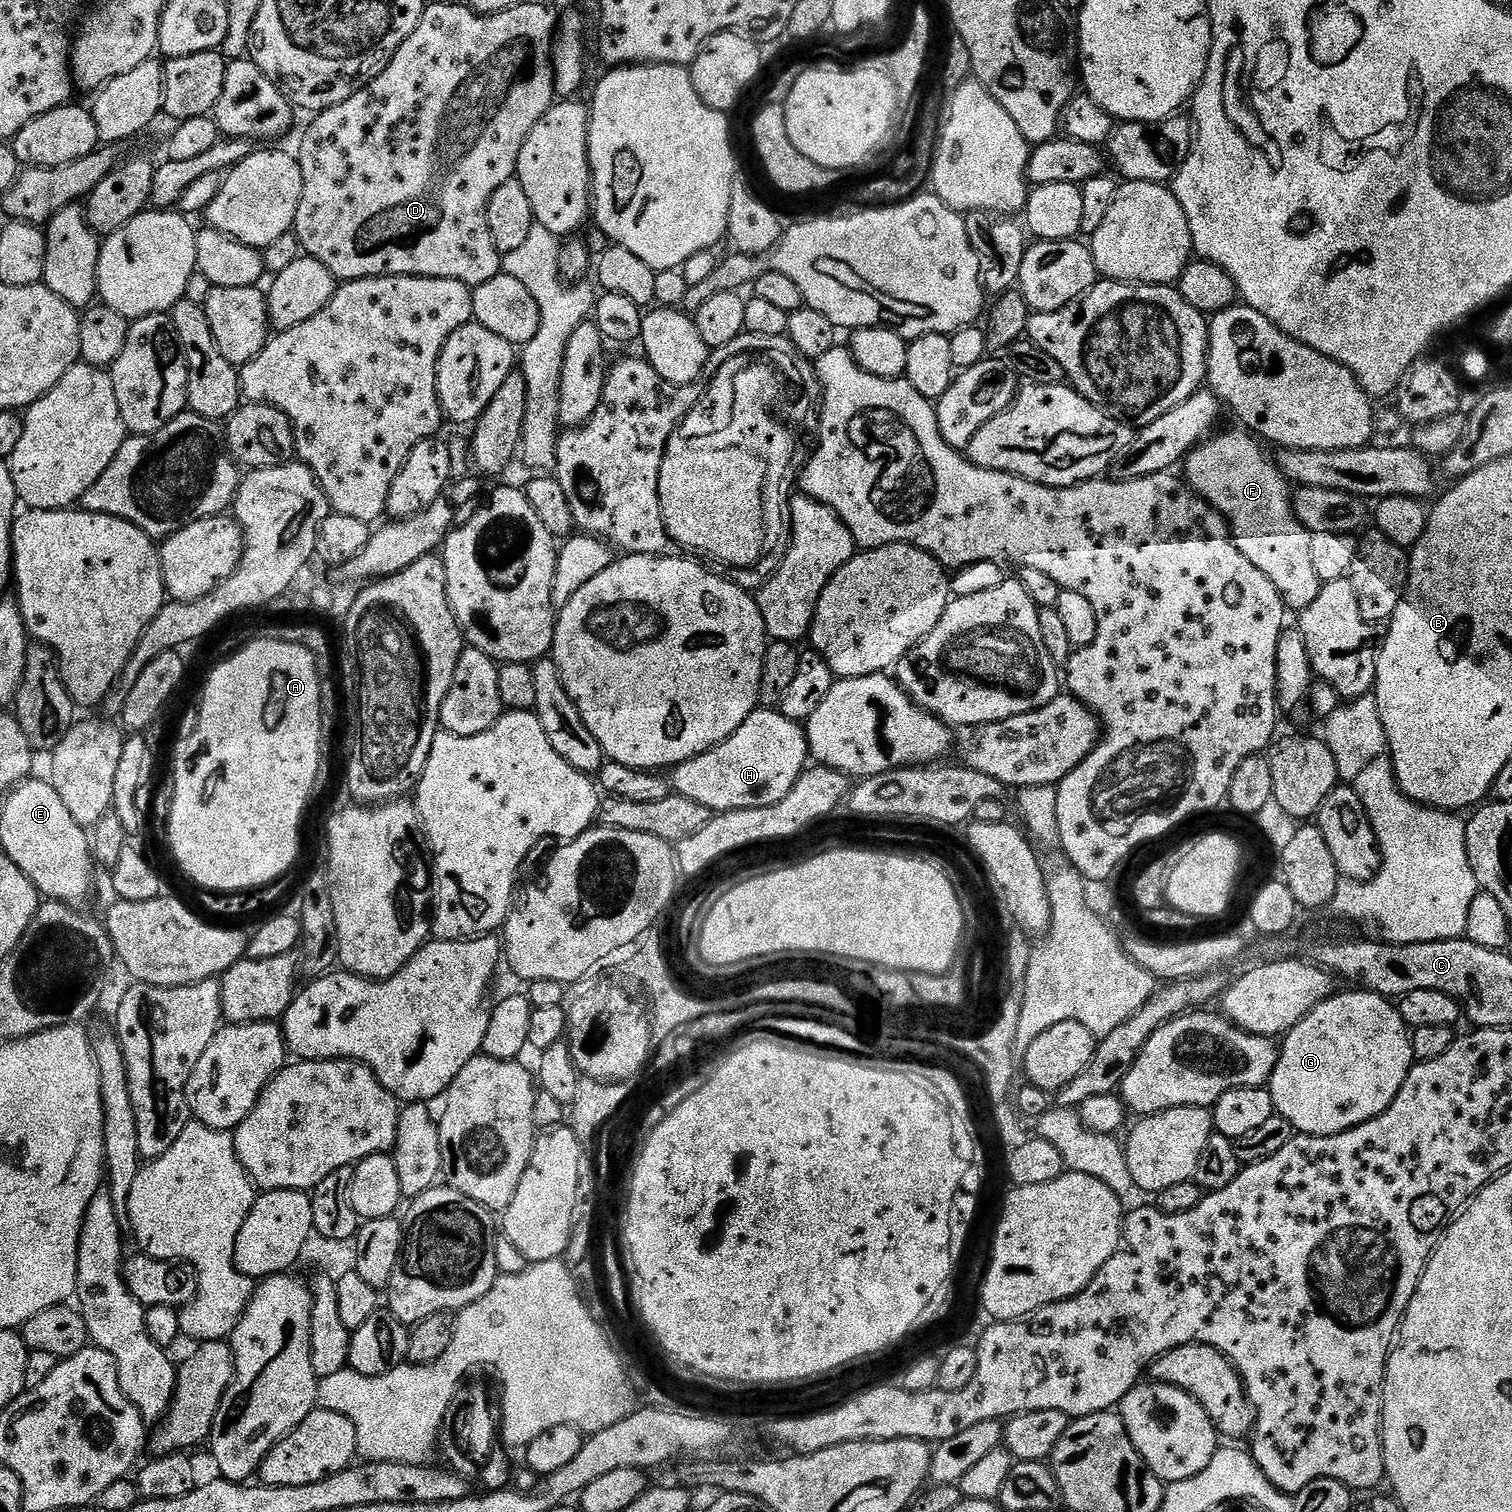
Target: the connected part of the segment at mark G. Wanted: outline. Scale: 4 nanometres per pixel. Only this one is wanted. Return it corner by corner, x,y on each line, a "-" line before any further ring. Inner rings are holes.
1341,991
1323,1000
1286,1033
1279,1045
1280,1057
1270,1081
1274,1106
1297,1133
1305,1136
1333,1136
1381,1116
1398,1098
1398,1090
1402,1090
1416,1060
1410,1029
1399,1007
1377,992
1352,991
1356,992

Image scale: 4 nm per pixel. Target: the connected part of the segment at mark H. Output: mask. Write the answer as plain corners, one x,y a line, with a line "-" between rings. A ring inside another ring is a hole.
757,707
742,726
730,738
726,738
718,746
698,754
693,760
676,765
670,772
670,783
673,793
685,796
702,806
706,806
714,814
733,812
739,808
761,808
778,803
798,782
798,778
806,771
809,763
808,734
805,725
799,720
786,718
778,710

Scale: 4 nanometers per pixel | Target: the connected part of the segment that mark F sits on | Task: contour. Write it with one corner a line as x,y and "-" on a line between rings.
1220,430
1209,436
1204,443
1197,444
1183,461
1182,476
1193,492
1197,492
1214,511
1228,521
1230,535
1238,550
1242,550
1242,554
1246,554
1246,558
1250,558
1250,562
1254,562
1254,566
1258,566
1258,570
1262,570
1262,574
1274,582
1278,594
1284,600
1285,609
1292,611
1293,608
1293,613
1299,614
1306,610
1306,606
1310,606
1310,602
1314,602
1314,598
1318,598
1322,583
1314,570
1314,561
1310,559
1312,533
1307,532
1298,522
1292,509
1293,489
1290,481
1280,471
1280,465
1270,452
1268,456
1269,449
1253,433
1239,431

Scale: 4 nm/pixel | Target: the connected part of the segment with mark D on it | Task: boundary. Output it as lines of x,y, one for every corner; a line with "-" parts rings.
521,2
518,6
514,6
510,10
492,12
488,16
484,16
481,12
475,12
467,3
429,3
427,7
425,7
422,18
414,30
414,34
410,34
410,38
406,38
406,42
402,42
402,46
398,46
394,58
390,58
386,70
382,70
382,74
378,74
378,78
374,78
365,88
358,90
350,98
346,98
346,102
338,102
338,106
330,106
326,110
315,113
315,115
311,117
312,125
305,130
304,137
300,140
300,152
298,151
300,169
302,170
302,202
298,202
298,214
296,215
294,231
300,243
303,255
313,256
315,260
322,262
322,266
326,266
326,270
330,270
337,281
340,282
365,280
371,276
425,276
426,278
450,278
454,282
462,282
463,284
467,284
469,288
474,289
482,282
490,282
490,278
501,275
502,253
494,246
494,238
490,238
490,226
486,226
486,206
490,206
490,198
494,195
494,190
498,190
498,186
502,186
502,182
506,182
515,177
516,167
518,166
518,154
522,154
522,146
526,142
530,130
534,130
538,118
542,118
542,114
546,114
546,110
552,107
554,101
557,99
556,70
552,66
554,37
557,31
558,12
555,12
552,8
547,8
544,4
528,4
528,2

